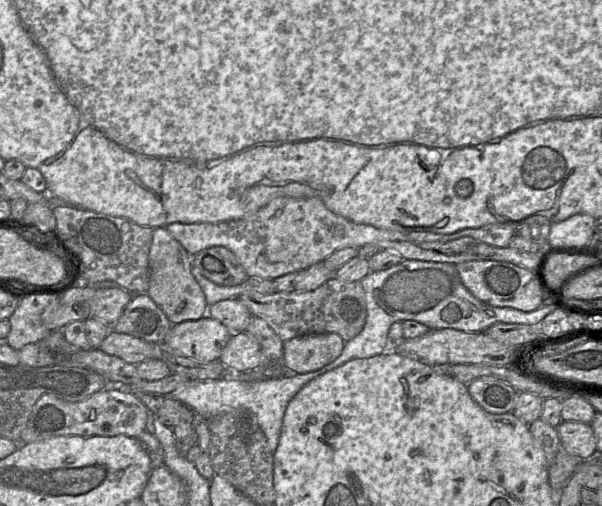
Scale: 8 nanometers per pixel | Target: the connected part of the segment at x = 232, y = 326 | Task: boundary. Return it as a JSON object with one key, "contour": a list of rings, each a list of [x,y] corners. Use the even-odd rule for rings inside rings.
{"contour":[[[237,298],[221,300],[209,306],[208,314],[220,321],[231,332],[246,332],[252,314]]]}

